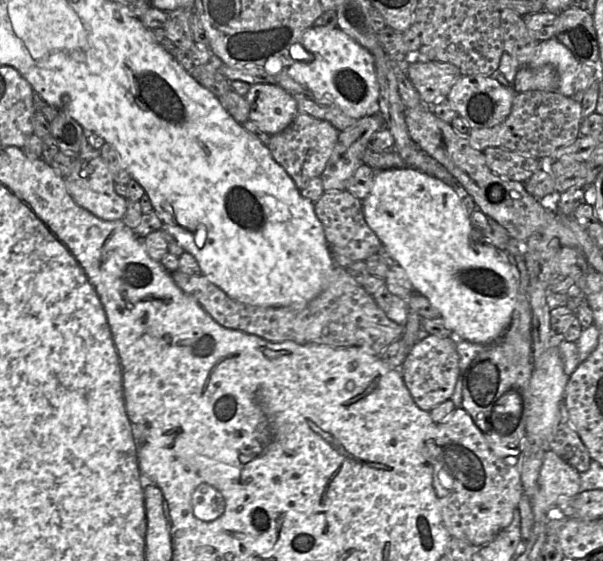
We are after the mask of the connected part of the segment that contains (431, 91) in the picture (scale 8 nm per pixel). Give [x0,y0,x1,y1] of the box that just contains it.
[406,60,462,104]

